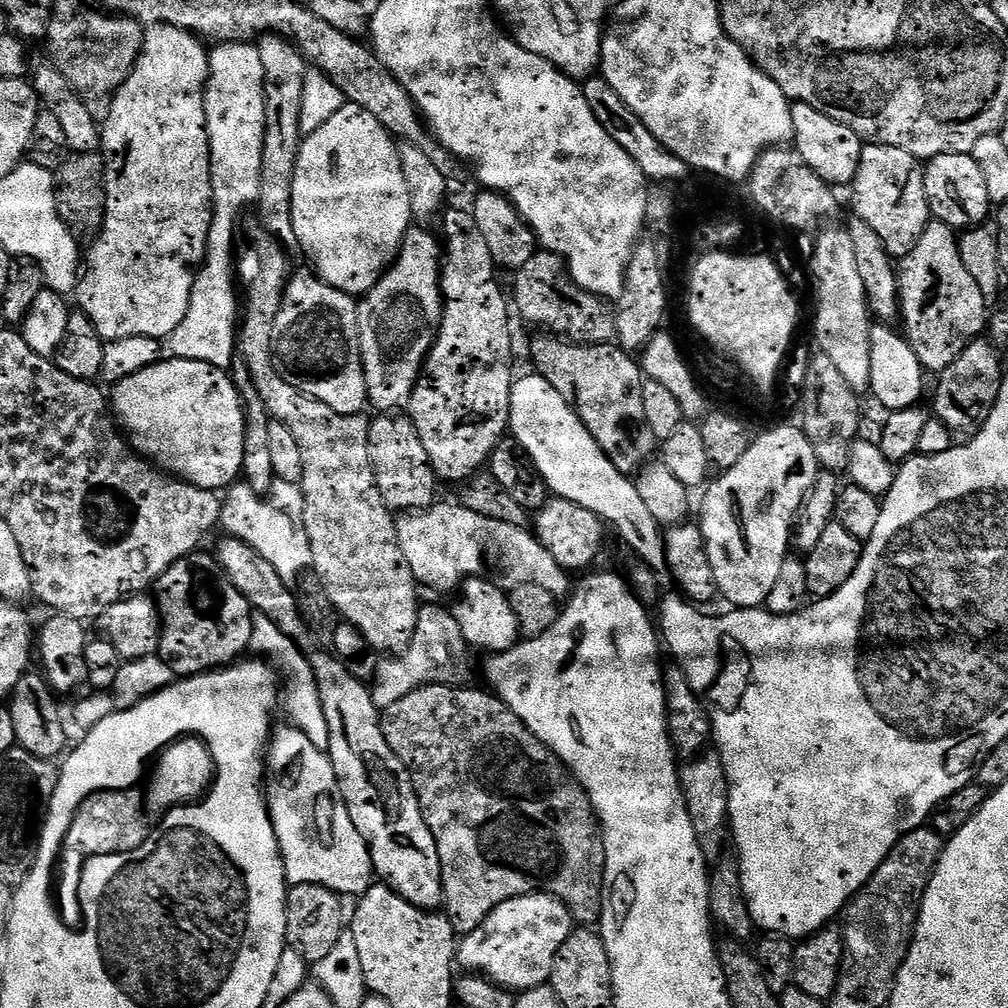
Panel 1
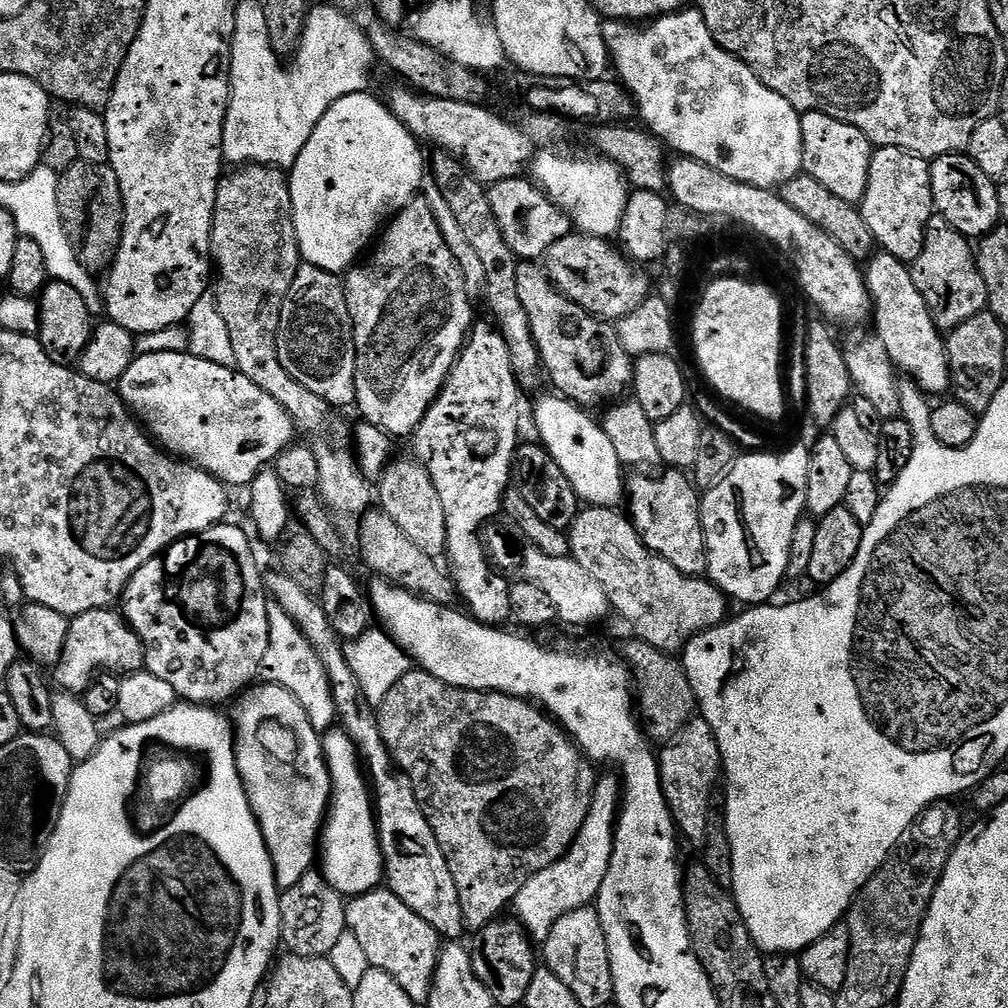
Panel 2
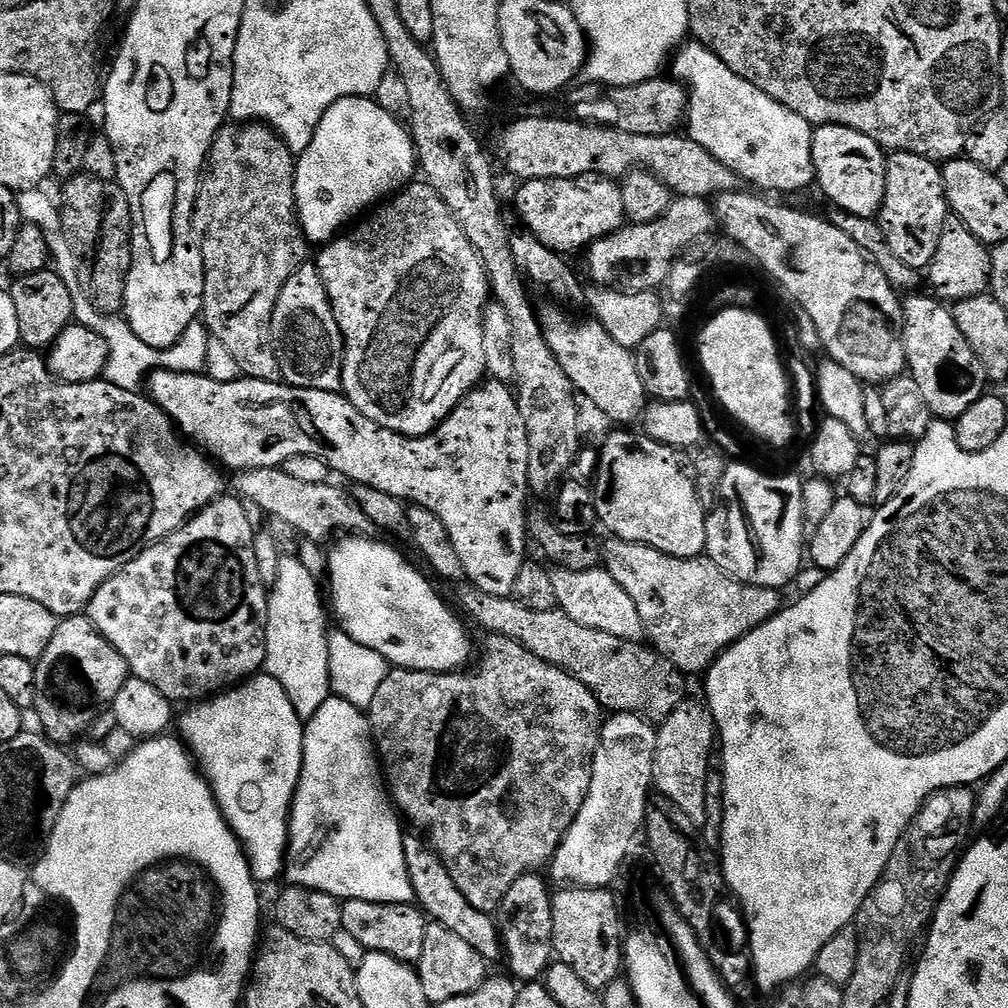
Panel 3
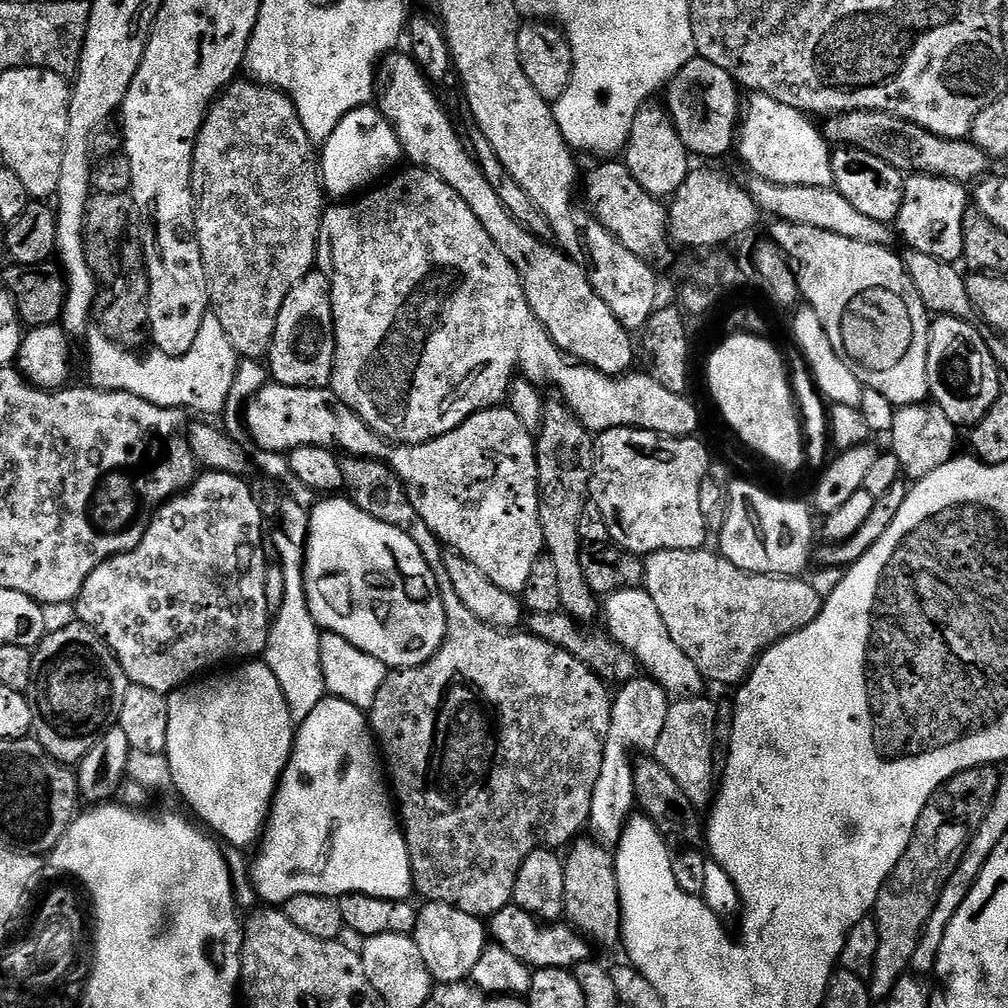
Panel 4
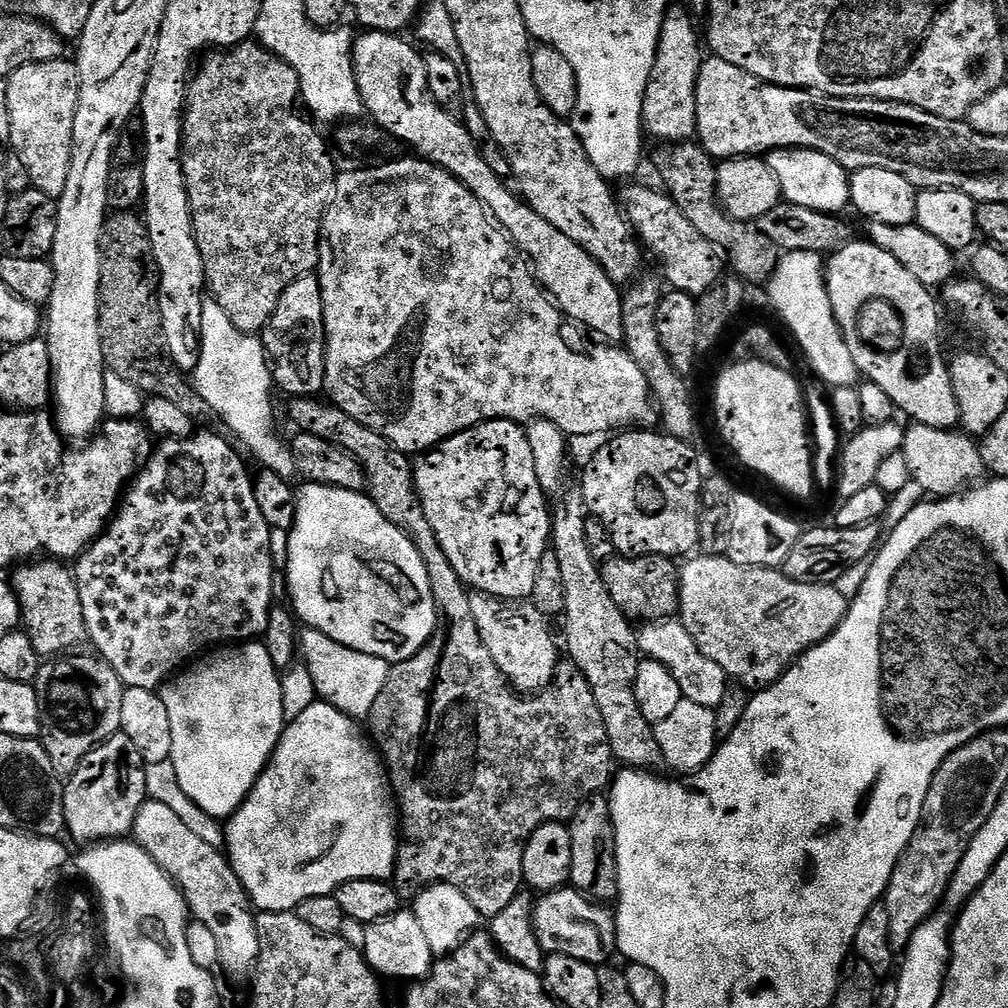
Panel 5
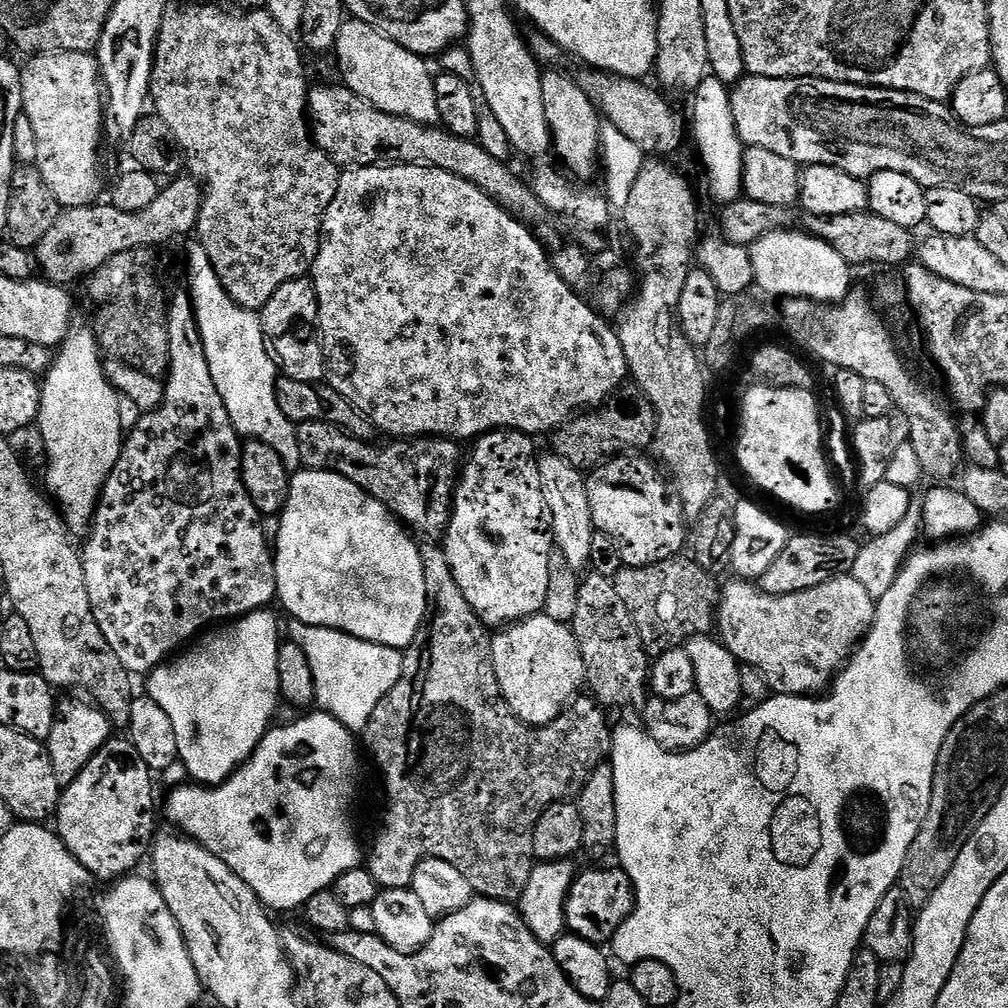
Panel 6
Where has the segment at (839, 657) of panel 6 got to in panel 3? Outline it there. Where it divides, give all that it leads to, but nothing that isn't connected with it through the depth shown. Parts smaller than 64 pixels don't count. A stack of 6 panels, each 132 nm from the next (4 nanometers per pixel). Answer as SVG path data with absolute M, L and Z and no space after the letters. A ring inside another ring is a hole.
M608 538L602 544L602 564L614 578L614 582L618 582L618 586L622 586L626 594L634 598L634 606L638 606L638 614L642 614L644 631L651 647L670 662L674 662L674 666L678 666L678 670L685 674L707 673L708 667L731 644L774 618L782 607L781 593L777 589L743 584L704 556L696 556L693 560L674 558L645 544Z

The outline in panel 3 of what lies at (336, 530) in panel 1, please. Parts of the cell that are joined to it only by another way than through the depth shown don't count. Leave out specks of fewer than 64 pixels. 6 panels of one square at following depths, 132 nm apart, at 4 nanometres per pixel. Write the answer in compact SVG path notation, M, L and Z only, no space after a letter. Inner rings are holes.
M228 122L214 138L208 162L204 165L204 171L200 177L200 189L196 195L196 205L192 215L192 231L196 233L200 241L200 253L204 259L204 306L202 309L204 327L208 329L213 339L222 342L222 345L230 350L235 361L238 362L241 373L250 380L279 381L281 379L278 358L272 345L274 306L278 302L278 294L282 294L282 286L286 286L290 274L298 271L309 259L310 245L300 228L300 215L296 212L296 162L297 157L286 146L284 139L277 136L268 125L259 122Z

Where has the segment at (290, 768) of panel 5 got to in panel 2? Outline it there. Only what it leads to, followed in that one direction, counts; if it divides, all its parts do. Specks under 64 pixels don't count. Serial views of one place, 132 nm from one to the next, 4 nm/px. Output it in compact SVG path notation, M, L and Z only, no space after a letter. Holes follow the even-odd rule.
M329 730L323 733L322 743L324 745L324 760L328 764L329 778L332 779L332 797L328 801L328 815L324 818L324 826L322 829L322 864L324 860L324 868L322 867L322 874L326 878L326 882L334 890L338 890L341 896L351 898L354 896L361 896L363 892L372 892L375 888L381 887L384 880L384 859L380 853L380 843L376 837L376 813L374 811L374 801L370 791L370 785L366 779L365 769L362 767L362 761L356 754L356 747L348 735L343 730Z

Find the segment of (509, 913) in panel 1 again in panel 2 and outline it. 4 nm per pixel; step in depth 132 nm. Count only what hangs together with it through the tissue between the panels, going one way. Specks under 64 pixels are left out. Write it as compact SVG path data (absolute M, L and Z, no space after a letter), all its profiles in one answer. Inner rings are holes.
M604 775L597 779L590 802L590 814L572 843L572 849L561 860L554 862L554 866L534 874L534 878L530 878L530 882L518 890L514 901L514 916L533 941L543 942L560 918L579 908L589 907L602 890L602 878L606 878L606 870L610 870L616 817L622 803L621 789L613 777L612 780Z

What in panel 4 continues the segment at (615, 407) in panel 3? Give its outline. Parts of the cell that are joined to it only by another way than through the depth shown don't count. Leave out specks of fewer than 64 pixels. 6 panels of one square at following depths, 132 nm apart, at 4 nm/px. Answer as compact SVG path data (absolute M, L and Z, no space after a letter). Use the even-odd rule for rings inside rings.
M400 50L389 52L377 67L374 100L378 105L378 111L390 121L392 129L400 139L400 151L406 160L408 156L407 163L424 168L427 172L442 178L442 182L449 184L466 201L470 210L474 210L474 218L482 222L482 230L486 230L486 234L494 238L494 246L498 246L498 250L502 250L502 254L506 254L508 261L516 267L530 310L534 310L538 322L542 322L542 326L548 331L548 337L555 342L561 352L567 354L573 361L589 364L591 368L597 368L599 372L604 372L608 376L625 375L634 364L634 340L633 337L632 340L628 337L631 336L629 329L624 328L622 322L614 318L614 314L610 314L610 306L606 306L606 302L598 298L594 286L588 281L588 275L579 264L565 256L559 247L539 240L535 234L525 230L524 225L508 213L506 206L502 206L502 198L498 198L494 186L490 186L490 182L482 174L476 157L466 147L461 133L459 131L456 133L447 112L440 106L432 89L434 89L433 85L421 72L412 56L408 54L403 56Z

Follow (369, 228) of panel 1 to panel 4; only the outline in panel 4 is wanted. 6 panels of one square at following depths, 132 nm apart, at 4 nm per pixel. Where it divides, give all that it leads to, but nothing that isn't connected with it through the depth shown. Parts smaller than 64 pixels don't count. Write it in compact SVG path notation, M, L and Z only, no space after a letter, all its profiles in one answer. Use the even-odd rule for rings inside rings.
M375 107L355 108L353 112L346 114L346 118L338 122L334 134L330 134L330 138L322 145L322 151L319 153L320 178L325 193L329 197L336 196L332 198L351 197L375 185L381 179L379 176L396 159L401 159L401 156L400 139L392 129L390 121Z

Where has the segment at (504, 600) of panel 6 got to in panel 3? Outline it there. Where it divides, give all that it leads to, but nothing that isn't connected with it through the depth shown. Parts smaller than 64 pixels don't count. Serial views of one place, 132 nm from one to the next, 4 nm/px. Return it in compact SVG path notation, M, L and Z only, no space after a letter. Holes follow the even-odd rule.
M168 368L151 373L147 384L147 395L172 419L177 429L225 469L228 467L245 472L251 468L278 468L295 456L322 458L322 462L326 462L335 475L337 472L345 476L352 480L353 485L365 484L374 490L382 490L382 494L391 494L409 505L438 514L462 562L464 575L471 584L486 590L486 594L512 596L518 570L522 570L526 559L524 551L530 548L530 450L526 422L522 422L522 414L509 385L489 379L474 389L428 436L403 436L366 418L366 414L358 411L340 392L294 388L291 384L274 380L241 378L218 382L207 374L171 372Z

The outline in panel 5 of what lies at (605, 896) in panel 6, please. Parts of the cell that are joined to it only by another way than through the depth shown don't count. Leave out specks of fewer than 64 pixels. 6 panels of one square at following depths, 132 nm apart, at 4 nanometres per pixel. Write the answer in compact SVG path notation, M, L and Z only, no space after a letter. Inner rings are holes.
M571 886L556 888L553 892L545 892L532 905L532 925L534 934L538 938L540 948L547 955L567 954L569 958L578 958L578 962L604 966L613 955L617 955L616 946L616 918L611 907L603 903L589 900L584 893Z

